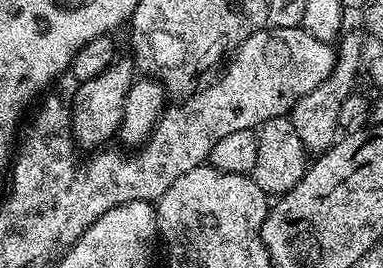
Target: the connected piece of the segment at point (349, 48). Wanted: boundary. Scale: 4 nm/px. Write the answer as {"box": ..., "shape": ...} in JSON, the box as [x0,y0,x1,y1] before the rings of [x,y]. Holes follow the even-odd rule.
{"box":[291,33,363,156],"shape":[[[342,33],[339,38],[339,45],[336,47],[337,62],[333,66],[333,71],[307,96],[303,96],[294,104],[291,111],[291,121],[299,140],[305,145],[306,151],[310,155],[316,156],[325,153],[339,137],[339,108],[343,108],[343,100],[348,94],[354,93],[357,82],[357,69],[362,69],[363,58],[361,62],[361,38],[360,33],[347,34]],[[361,37],[361,38],[360,38]]]}

